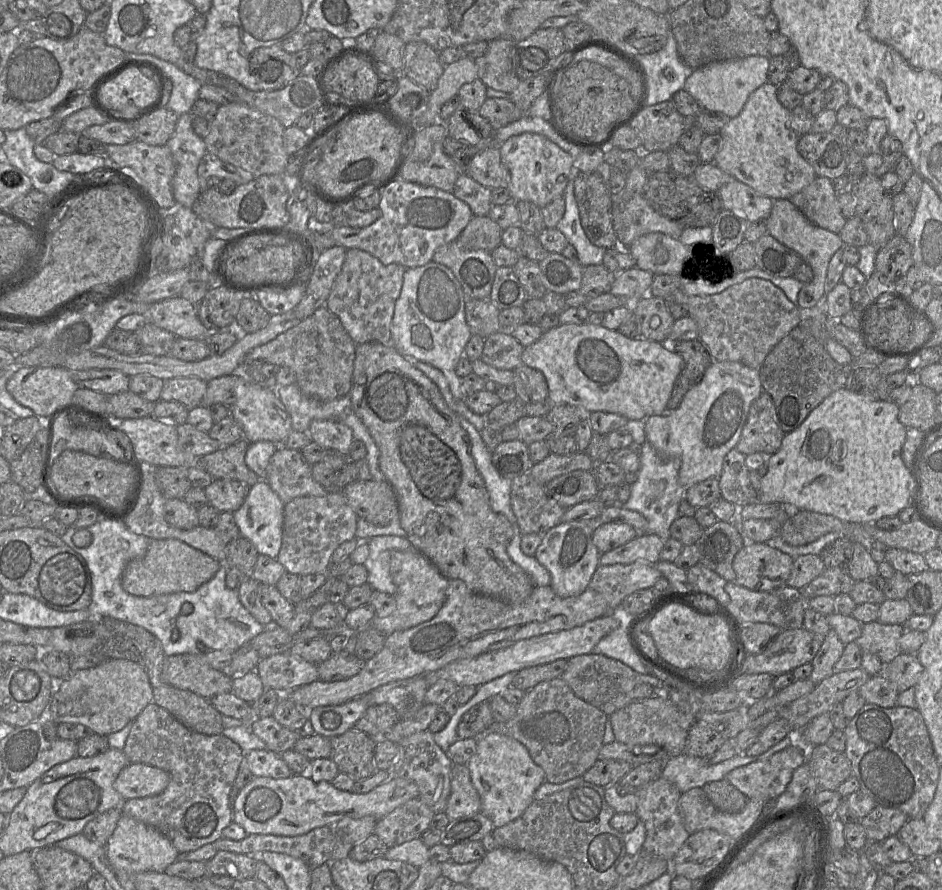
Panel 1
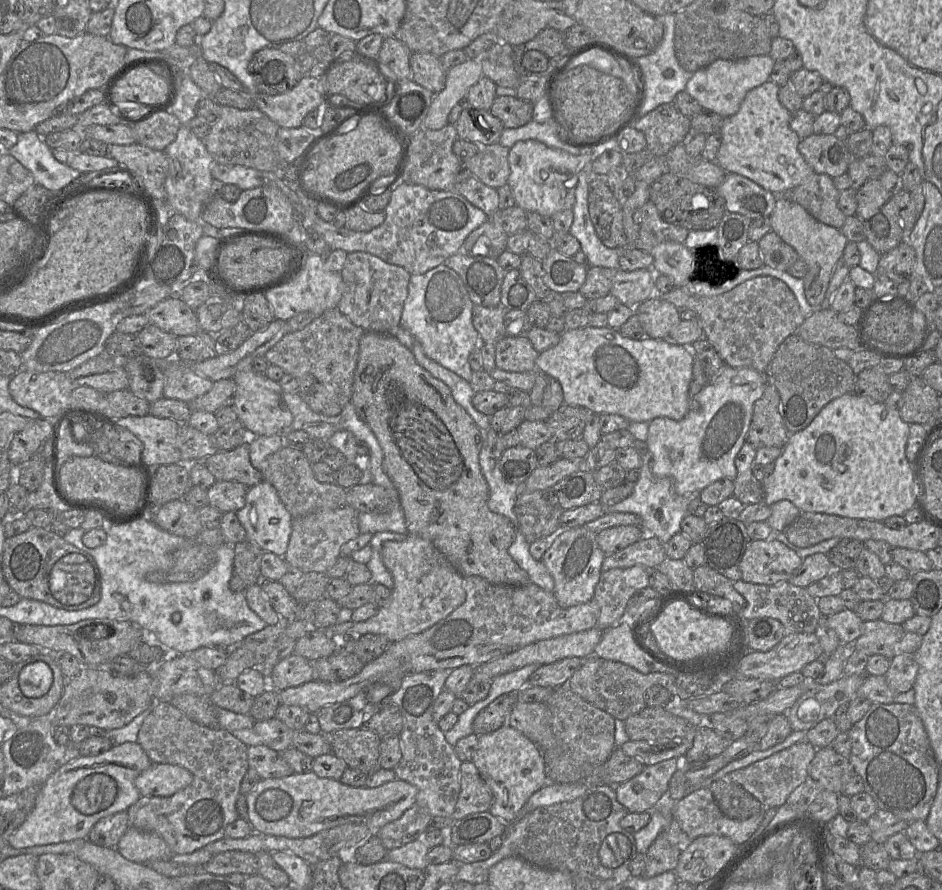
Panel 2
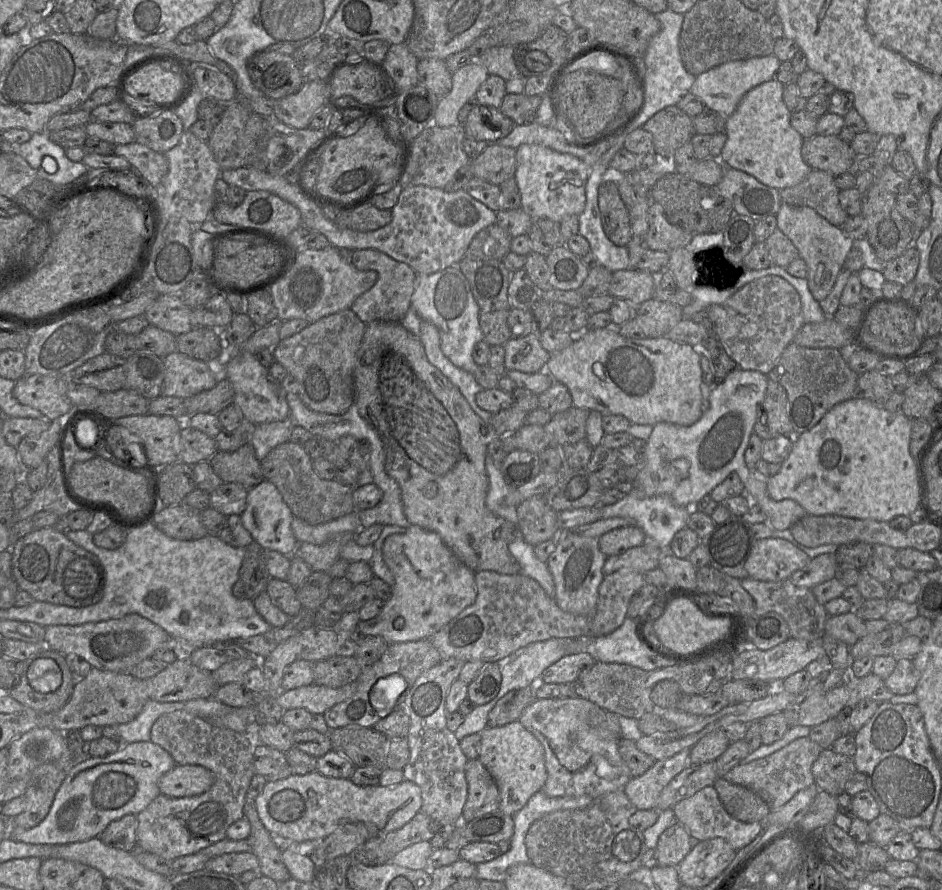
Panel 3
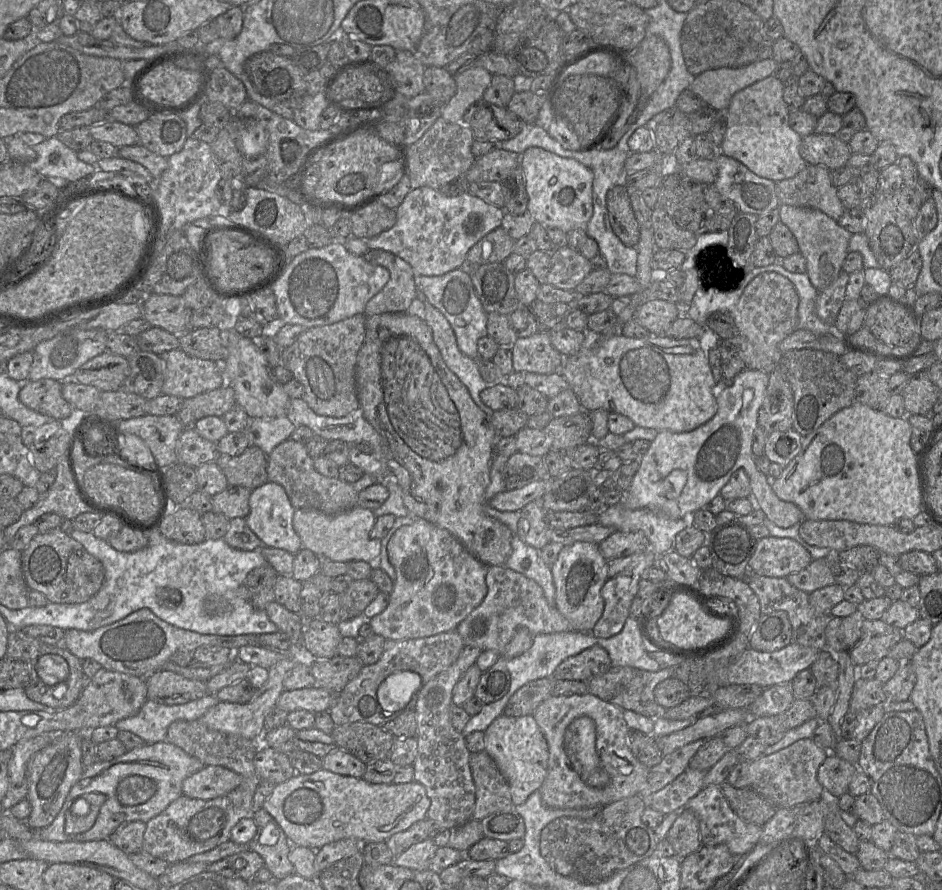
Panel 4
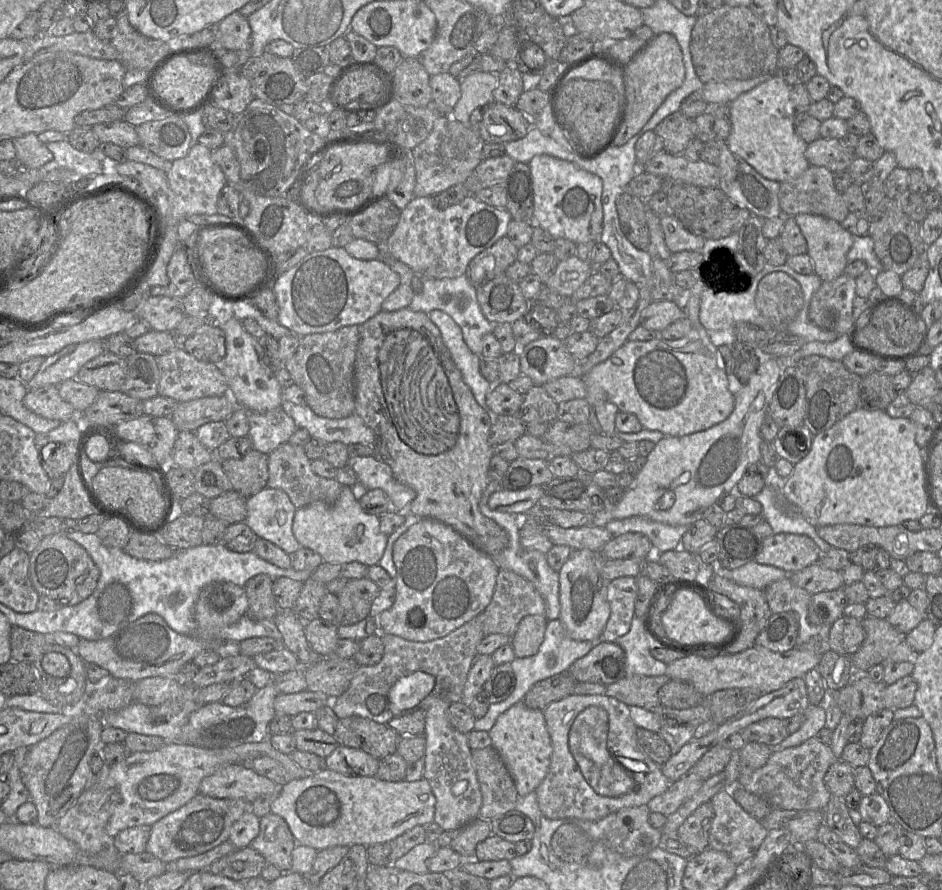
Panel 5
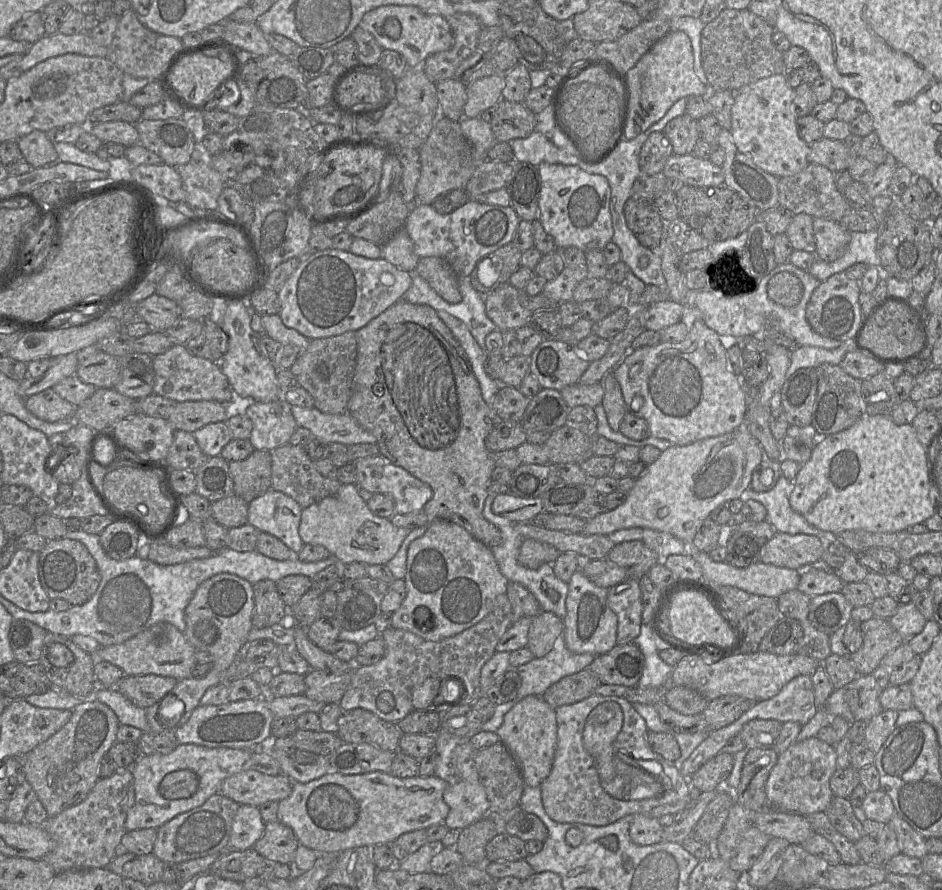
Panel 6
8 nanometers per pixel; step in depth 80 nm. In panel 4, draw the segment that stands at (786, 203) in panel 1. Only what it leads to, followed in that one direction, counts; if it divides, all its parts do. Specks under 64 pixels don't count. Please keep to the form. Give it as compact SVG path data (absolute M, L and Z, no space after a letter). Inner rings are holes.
M780 205L780 222L786 225L797 240L799 253L806 261L806 274L817 291L830 286L843 271L843 264L849 252L852 234L835 220L813 208Z

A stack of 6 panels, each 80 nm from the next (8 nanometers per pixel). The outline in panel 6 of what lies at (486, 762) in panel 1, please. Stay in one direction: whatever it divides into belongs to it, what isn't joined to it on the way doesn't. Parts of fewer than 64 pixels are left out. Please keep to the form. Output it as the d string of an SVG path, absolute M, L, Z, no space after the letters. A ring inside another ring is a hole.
M542 696L523 698L504 716L496 734L519 766L526 786L540 786L549 776L556 752L557 730L555 709Z

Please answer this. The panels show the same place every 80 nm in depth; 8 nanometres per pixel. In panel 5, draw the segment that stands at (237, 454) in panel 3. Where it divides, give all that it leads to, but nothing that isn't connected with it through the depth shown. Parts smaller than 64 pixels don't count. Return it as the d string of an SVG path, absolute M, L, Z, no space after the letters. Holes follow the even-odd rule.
M252 448L242 458L221 460L232 489L248 498L267 487L267 455Z

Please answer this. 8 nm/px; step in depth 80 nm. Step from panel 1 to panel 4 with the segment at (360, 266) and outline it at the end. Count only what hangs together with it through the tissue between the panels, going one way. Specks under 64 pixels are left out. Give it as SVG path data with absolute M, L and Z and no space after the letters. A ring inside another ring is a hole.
M369 249L363 257L371 264L385 267L390 274L387 284L369 300L363 314L406 313L417 297L412 267L400 257L380 249Z

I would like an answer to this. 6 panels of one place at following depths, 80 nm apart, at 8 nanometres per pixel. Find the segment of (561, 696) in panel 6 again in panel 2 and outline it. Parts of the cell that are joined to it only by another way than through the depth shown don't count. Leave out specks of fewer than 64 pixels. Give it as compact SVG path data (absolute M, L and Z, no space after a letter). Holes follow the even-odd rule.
M507 693L483 708L473 721L473 733L480 736L507 725L514 706L518 703L517 693Z

